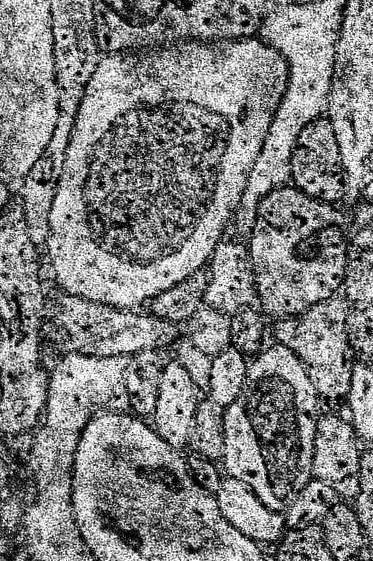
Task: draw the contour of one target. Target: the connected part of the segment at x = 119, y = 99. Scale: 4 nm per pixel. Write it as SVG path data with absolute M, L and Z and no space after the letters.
M245 39L243 41L222 41L213 43L210 41L182 41L169 44L167 47L157 47L151 51L141 52L139 55L104 55L98 63L98 71L94 71L94 79L90 79L90 87L86 87L86 99L82 99L82 105L78 111L78 119L74 127L74 135L70 139L70 151L66 151L66 168L62 170L62 179L58 183L58 195L54 198L54 211L50 211L50 236L46 246L48 257L52 260L52 273L56 276L56 281L61 285L63 292L70 297L81 297L87 301L99 301L102 305L111 305L112 308L121 311L132 311L137 308L136 301L151 303L155 297L170 291L170 287L189 284L193 280L192 276L200 268L207 266L211 262L214 251L225 240L224 232L230 229L233 224L236 208L242 203L242 195L246 191L246 183L254 163L258 163L258 155L266 143L266 135L272 126L272 118L276 107L280 103L280 98L284 96L285 89L288 88L288 65L284 57L276 49L271 49L263 40Z

